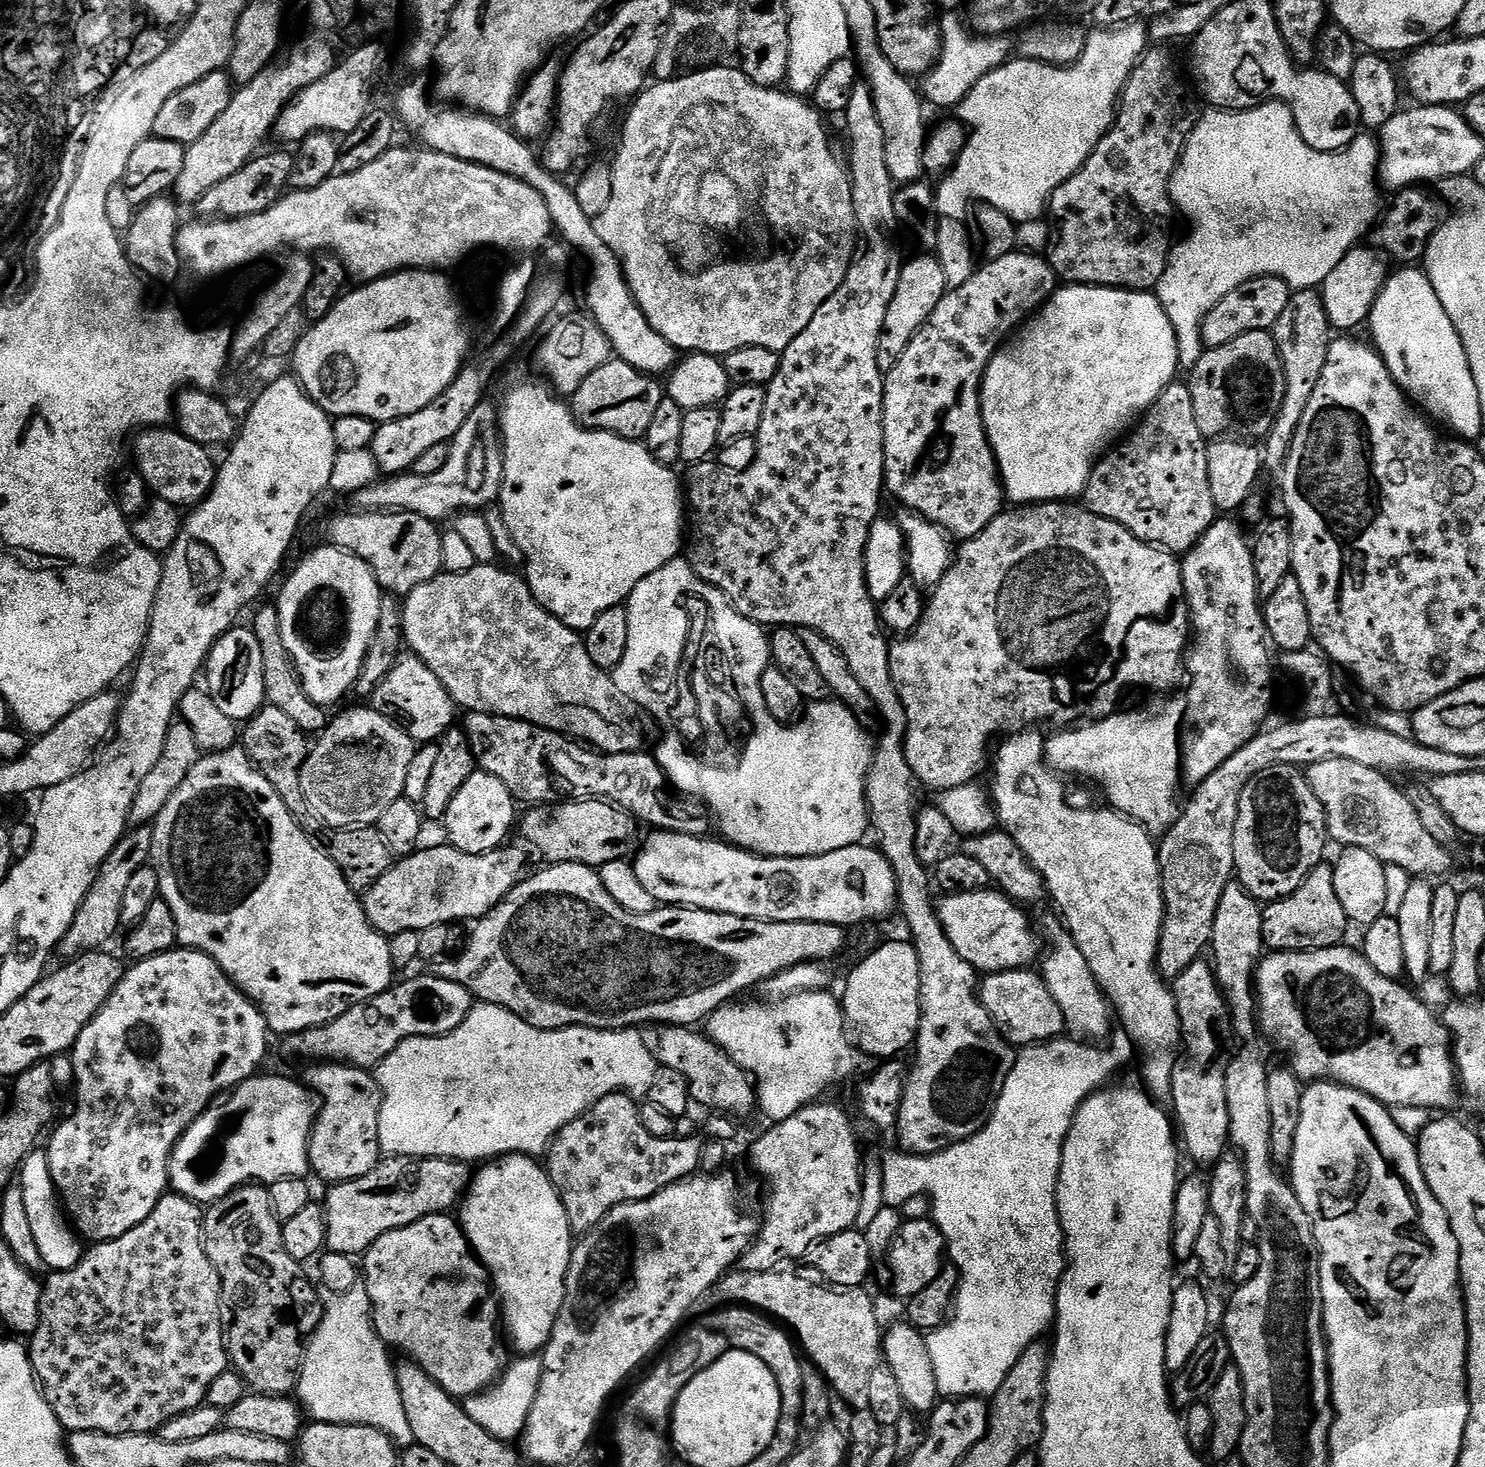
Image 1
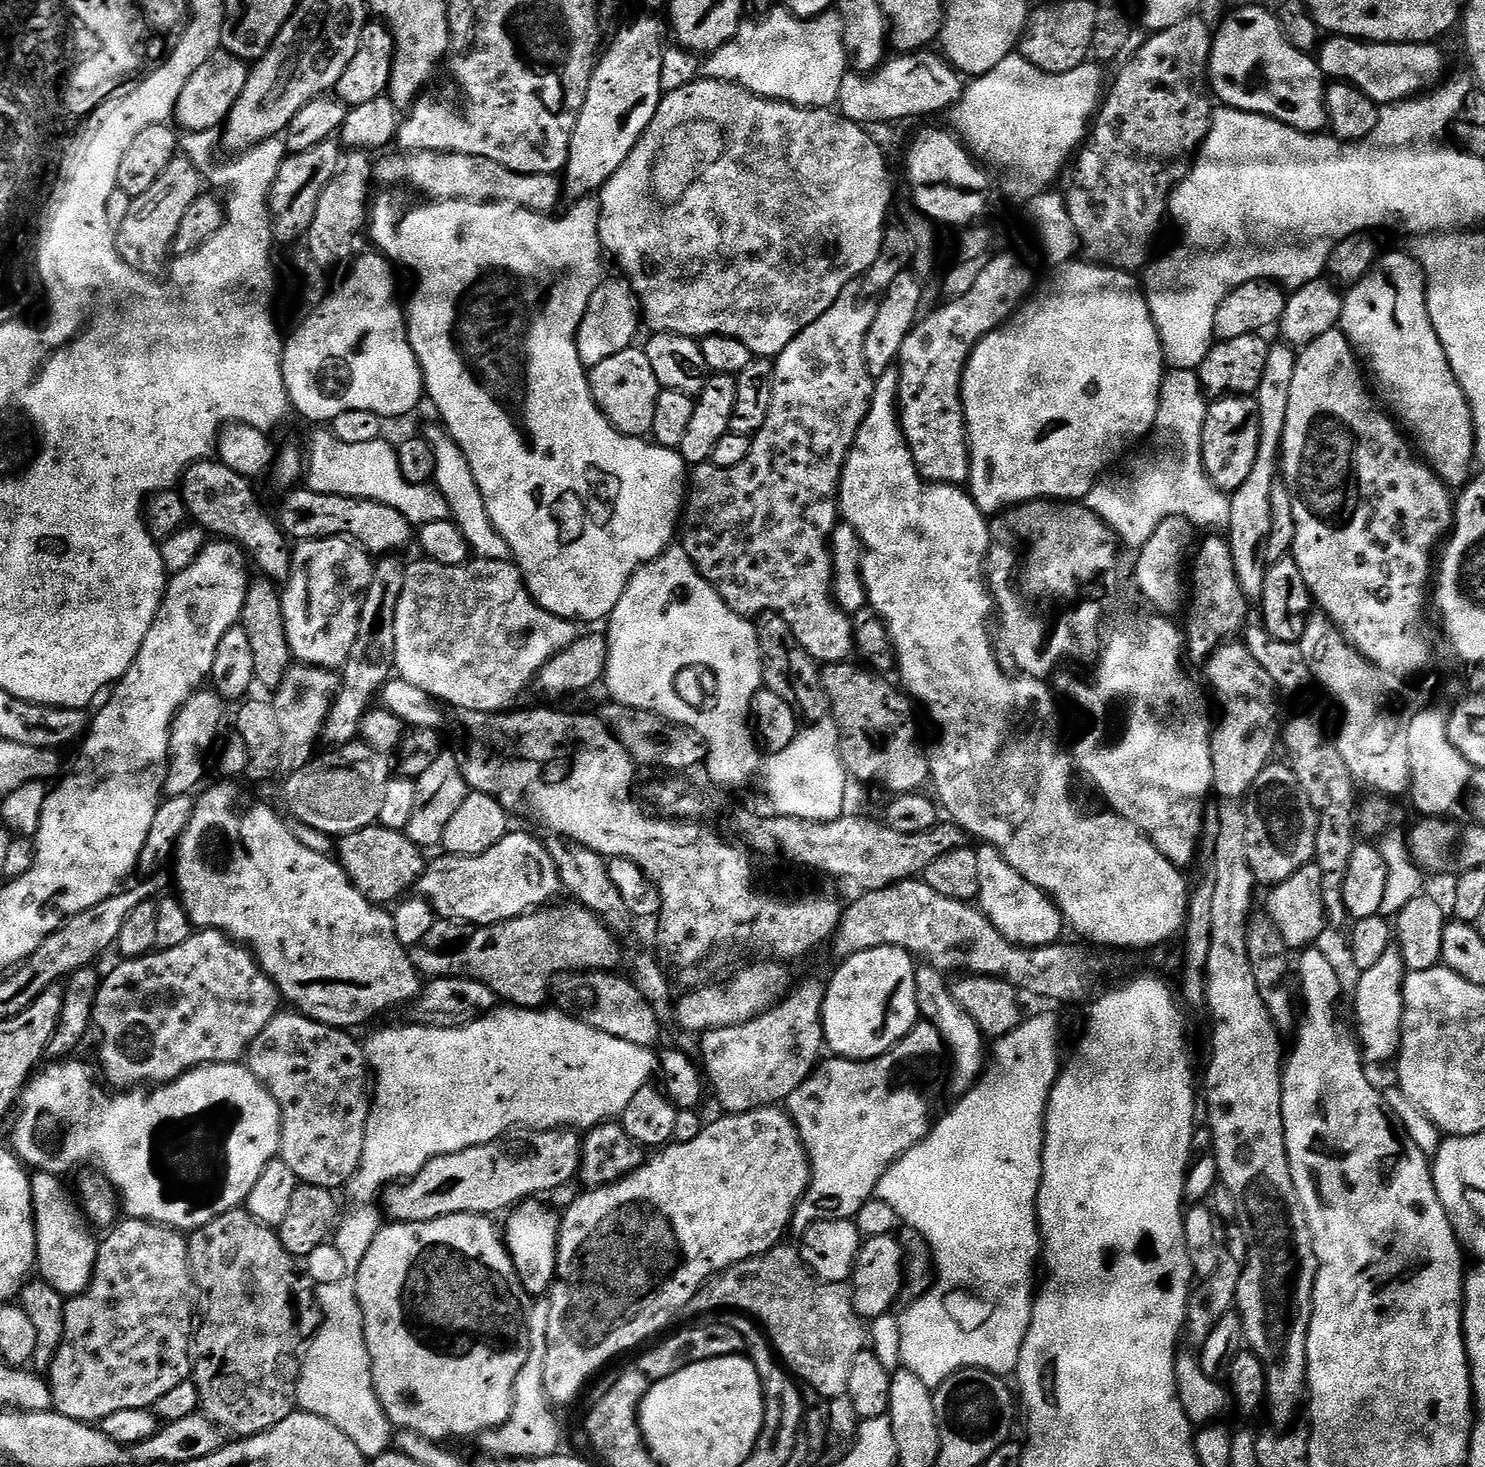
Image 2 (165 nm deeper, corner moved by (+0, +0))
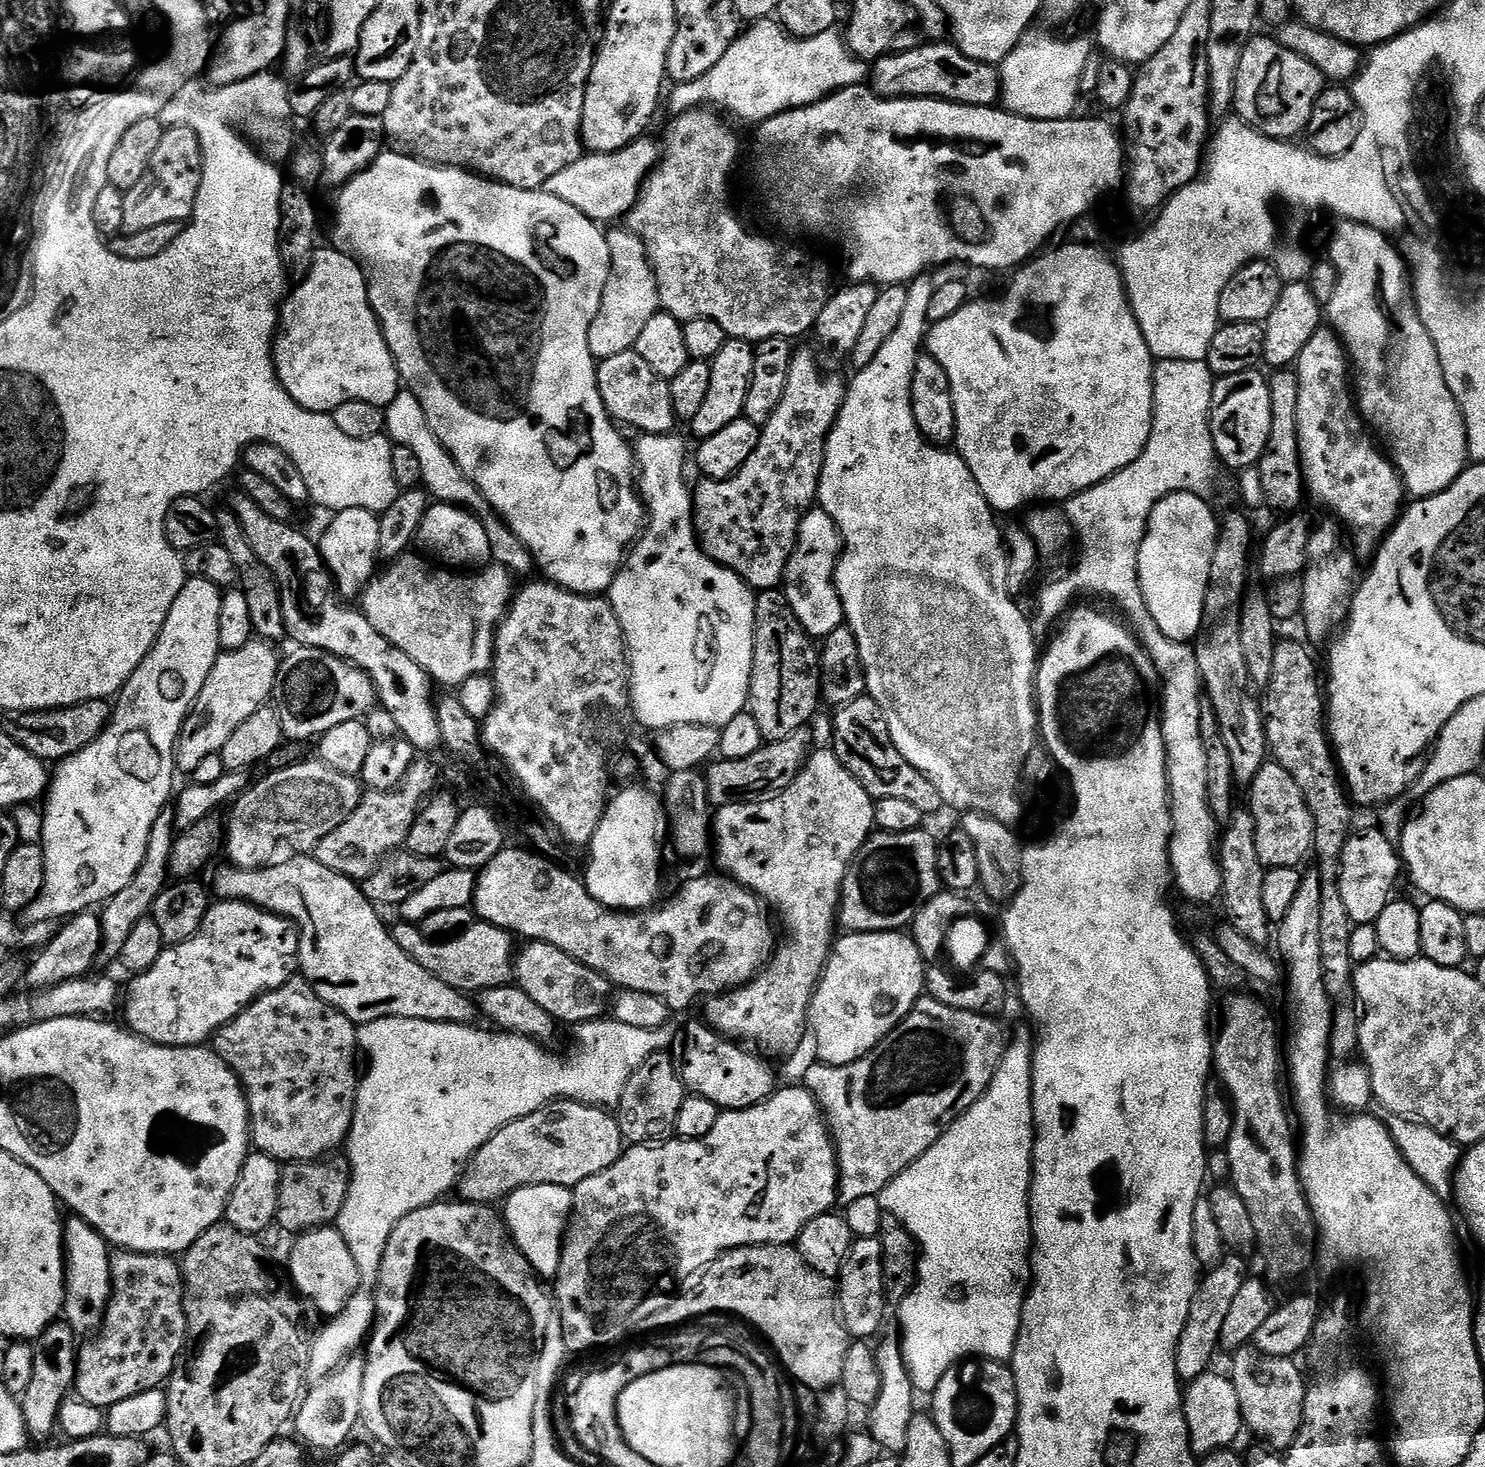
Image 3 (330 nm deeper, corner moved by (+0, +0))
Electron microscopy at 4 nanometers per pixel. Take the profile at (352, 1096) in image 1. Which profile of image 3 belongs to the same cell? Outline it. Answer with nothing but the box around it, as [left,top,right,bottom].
[214,974,361,1164]

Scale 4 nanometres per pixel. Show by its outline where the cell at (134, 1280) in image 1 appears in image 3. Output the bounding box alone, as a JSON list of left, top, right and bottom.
[75,1250,188,1409]

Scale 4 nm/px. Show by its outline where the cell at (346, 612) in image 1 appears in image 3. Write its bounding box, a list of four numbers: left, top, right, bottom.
[318,510,380,597]

